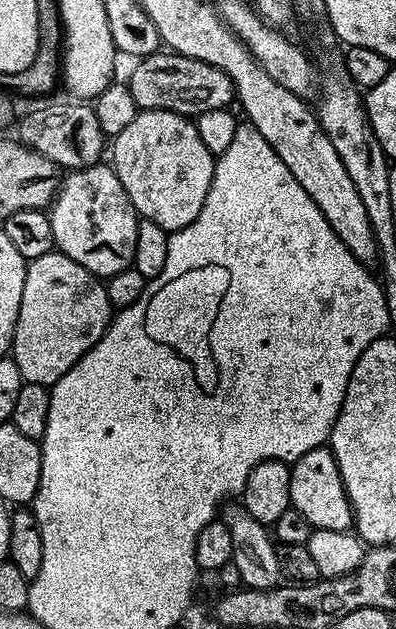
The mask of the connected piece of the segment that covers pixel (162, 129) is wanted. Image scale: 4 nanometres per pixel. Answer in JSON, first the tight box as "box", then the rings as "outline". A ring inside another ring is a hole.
{"box":[110,111,216,233],"outline":[[[140,111],[134,121],[130,121],[130,125],[111,140],[110,159],[111,155],[110,166],[118,181],[122,181],[122,189],[126,189],[140,219],[154,221],[154,225],[162,225],[164,231],[171,233],[190,225],[190,221],[202,213],[206,193],[210,193],[216,159],[210,149],[206,149],[202,137],[198,137],[198,129],[189,116],[169,111]]]}

